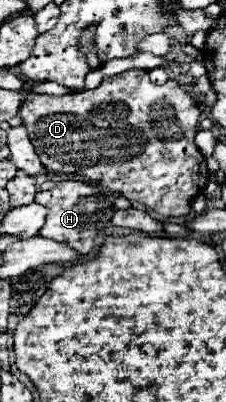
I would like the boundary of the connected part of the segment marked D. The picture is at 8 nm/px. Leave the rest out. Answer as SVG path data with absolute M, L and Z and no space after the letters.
M145 69L105 77L93 91L61 97L29 93L19 111L45 169L101 183L105 189L119 191L163 217L189 215L193 197L209 181L205 157L195 145L199 115L197 99L177 81L157 85Z

